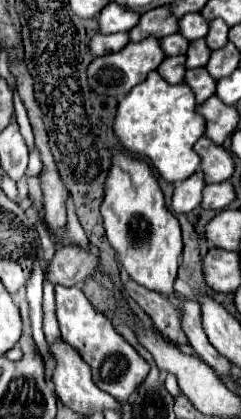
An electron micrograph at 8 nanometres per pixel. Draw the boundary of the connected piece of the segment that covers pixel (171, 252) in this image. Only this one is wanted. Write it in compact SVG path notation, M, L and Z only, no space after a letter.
M130 154L114 156L110 176L106 178L102 216L108 242L116 250L120 266L128 276L140 286L170 298L174 294L172 286L178 272L178 256L182 254L180 224L166 210L156 176L144 160Z

